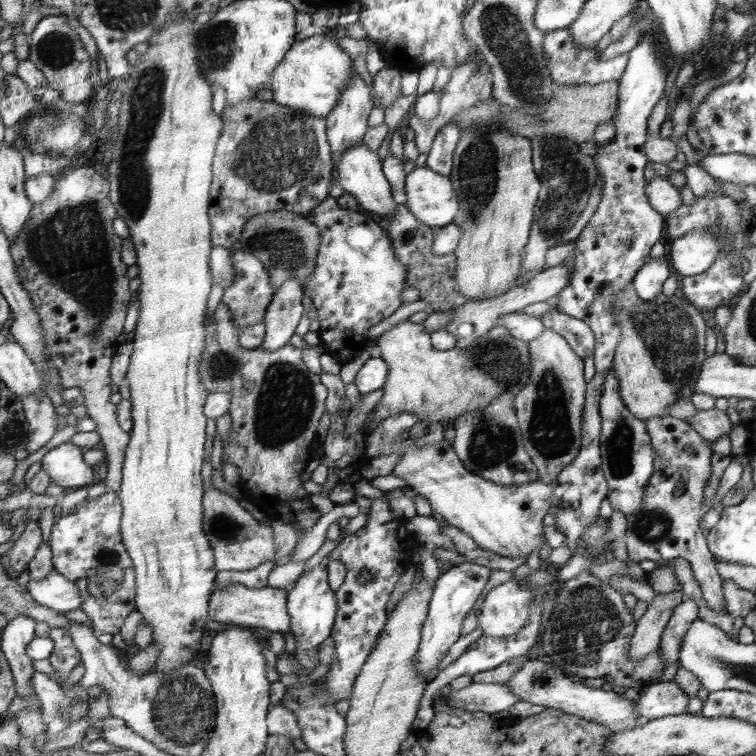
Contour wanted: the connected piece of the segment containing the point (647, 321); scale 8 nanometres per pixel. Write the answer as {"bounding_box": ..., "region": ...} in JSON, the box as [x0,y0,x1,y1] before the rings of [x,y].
{"bounding_box":[612,283,706,420],"region":[[[632,283],[616,294],[613,312],[621,325],[621,342],[612,371],[618,378],[618,394],[626,408],[640,420],[668,415],[680,399],[692,399],[706,358],[706,320],[678,292],[670,298],[660,292],[653,300],[641,300]]]}

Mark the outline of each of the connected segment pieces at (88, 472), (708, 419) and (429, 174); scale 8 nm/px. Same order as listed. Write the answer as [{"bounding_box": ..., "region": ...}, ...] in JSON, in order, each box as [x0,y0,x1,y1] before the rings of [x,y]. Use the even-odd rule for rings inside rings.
[{"bounding_box":[41,442,102,490],"region":[[[70,442],[61,443],[43,456],[41,468],[49,474],[54,485],[66,490],[92,485],[102,473],[86,464],[82,457],[84,451]]]},{"bounding_box":[688,407,734,442],"region":[[[716,407],[701,410],[692,417],[688,417],[688,421],[708,442],[722,438],[722,435],[729,435],[734,427],[726,411],[716,409]]]},{"bounding_box":[405,167,461,230],"region":[[[415,167],[405,178],[406,206],[434,230],[453,222],[460,214],[461,200],[450,176]]]}]

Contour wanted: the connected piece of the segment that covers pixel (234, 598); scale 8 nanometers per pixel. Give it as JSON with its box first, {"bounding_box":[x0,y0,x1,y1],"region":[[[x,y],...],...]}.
{"bounding_box":[210,584,290,632],"region":[[[228,584],[214,588],[210,612],[216,622],[238,624],[244,627],[266,628],[270,632],[290,631],[287,611],[287,593],[283,589],[265,587],[250,589],[240,584]]]}

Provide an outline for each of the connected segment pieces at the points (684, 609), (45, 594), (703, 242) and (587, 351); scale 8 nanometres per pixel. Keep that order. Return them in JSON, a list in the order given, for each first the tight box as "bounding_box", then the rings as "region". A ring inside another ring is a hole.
[{"bounding_box":[659,598,698,668],"region":[[[692,598],[684,599],[674,607],[659,643],[659,649],[663,655],[662,663],[665,664],[665,668],[679,660],[682,641],[684,641],[684,636],[690,626],[698,618],[698,612],[696,600]]]},{"bounding_box":[27,571,83,612],"region":[[[52,571],[43,580],[30,580],[27,592],[33,598],[56,612],[82,608],[83,597],[77,586],[61,573]]]},{"bounding_box":[666,227,721,277],"region":[[[698,227],[698,230],[667,242],[666,251],[676,272],[689,277],[708,271],[721,248],[714,233],[708,228]]]},{"bounding_box":[540,310,596,359],"region":[[[555,310],[542,314],[540,319],[545,328],[561,333],[578,356],[584,359],[593,355],[596,350],[596,334],[586,321]]]}]

